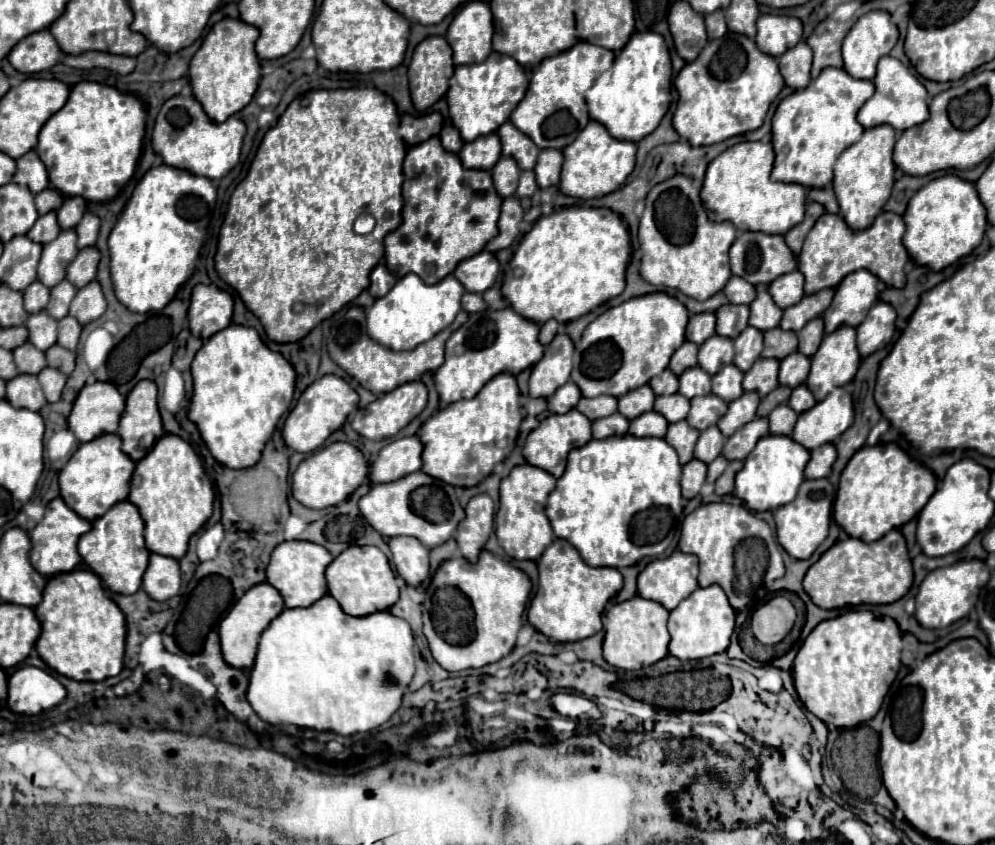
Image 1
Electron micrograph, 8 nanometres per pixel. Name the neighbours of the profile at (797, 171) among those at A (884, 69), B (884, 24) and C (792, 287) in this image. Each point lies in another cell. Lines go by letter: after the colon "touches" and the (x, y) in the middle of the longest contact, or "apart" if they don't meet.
A: touches (864, 103)
B: touches (855, 77)
C: apart

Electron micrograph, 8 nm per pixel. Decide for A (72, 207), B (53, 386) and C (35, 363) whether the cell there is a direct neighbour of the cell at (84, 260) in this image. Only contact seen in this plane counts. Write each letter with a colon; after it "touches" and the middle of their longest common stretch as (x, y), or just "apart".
A: apart
B: apart
C: apart

